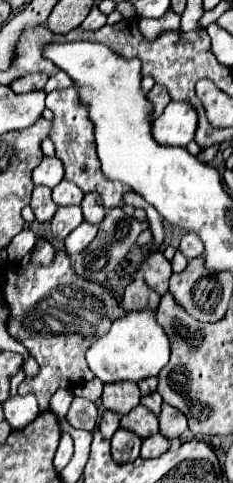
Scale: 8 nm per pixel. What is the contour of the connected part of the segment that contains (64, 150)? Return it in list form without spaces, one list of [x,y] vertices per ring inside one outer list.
[[[56,89],[48,93],[46,97],[46,107],[54,111],[54,127],[50,133],[50,139],[56,145],[56,157],[62,159],[64,169],[66,169],[66,179],[76,183],[84,193],[98,193],[102,197],[102,203],[106,209],[118,207],[122,203],[122,193],[124,185],[120,181],[110,181],[104,177],[100,169],[100,161],[96,155],[96,139],[94,139],[94,125],[92,119],[88,117],[88,109],[76,101],[76,89]]]

